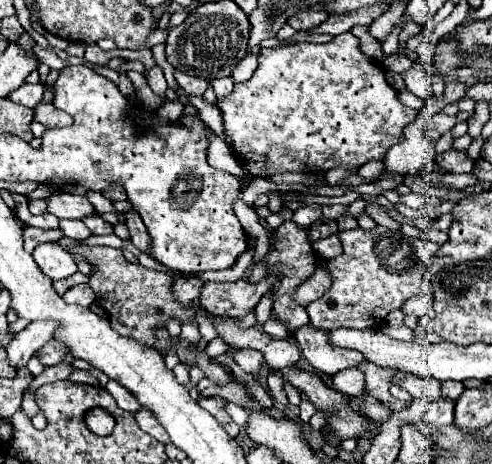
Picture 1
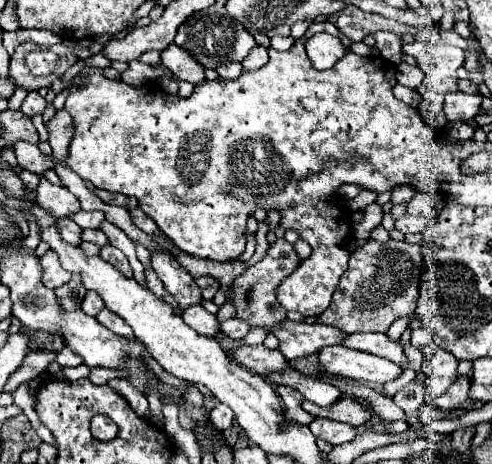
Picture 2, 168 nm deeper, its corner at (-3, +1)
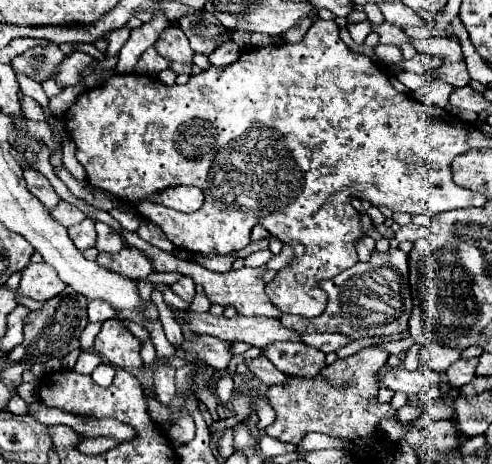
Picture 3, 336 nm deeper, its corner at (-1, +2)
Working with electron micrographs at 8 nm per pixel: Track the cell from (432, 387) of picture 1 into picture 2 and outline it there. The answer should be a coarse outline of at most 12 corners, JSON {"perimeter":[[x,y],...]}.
{"perimeter":[[351,333],[341,345],[409,367],[401,345],[385,333]]}

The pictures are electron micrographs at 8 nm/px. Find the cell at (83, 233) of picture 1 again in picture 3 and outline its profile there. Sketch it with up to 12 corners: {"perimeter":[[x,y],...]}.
{"perimeter":[[95,222],[99,252],[119,252],[119,234],[107,224]]}

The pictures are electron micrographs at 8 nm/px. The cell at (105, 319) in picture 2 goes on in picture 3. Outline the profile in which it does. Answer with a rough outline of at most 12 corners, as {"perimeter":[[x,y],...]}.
{"perimeter":[[119,320],[101,324],[95,352],[131,372],[143,366],[139,340]]}

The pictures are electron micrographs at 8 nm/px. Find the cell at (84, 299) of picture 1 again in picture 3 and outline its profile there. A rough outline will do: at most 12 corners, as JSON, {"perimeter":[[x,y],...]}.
{"perimeter":[[91,300],[89,322],[103,322],[115,316],[107,302]]}

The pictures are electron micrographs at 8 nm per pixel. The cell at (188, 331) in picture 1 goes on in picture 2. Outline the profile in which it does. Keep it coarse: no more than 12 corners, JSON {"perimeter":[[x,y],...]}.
{"perimeter":[[187,307],[183,321],[195,331],[221,331],[217,315]]}

